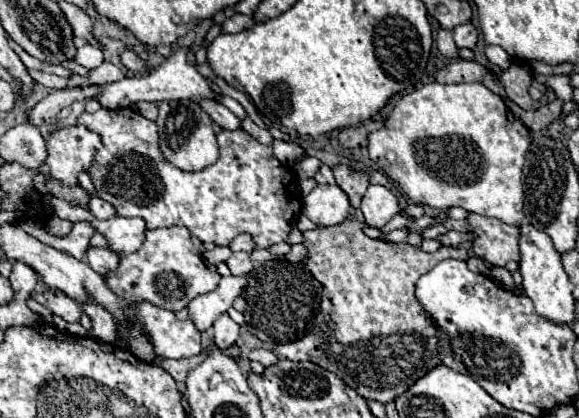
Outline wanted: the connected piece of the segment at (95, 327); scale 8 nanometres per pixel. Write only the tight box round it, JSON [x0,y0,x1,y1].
[82,296,116,344]

